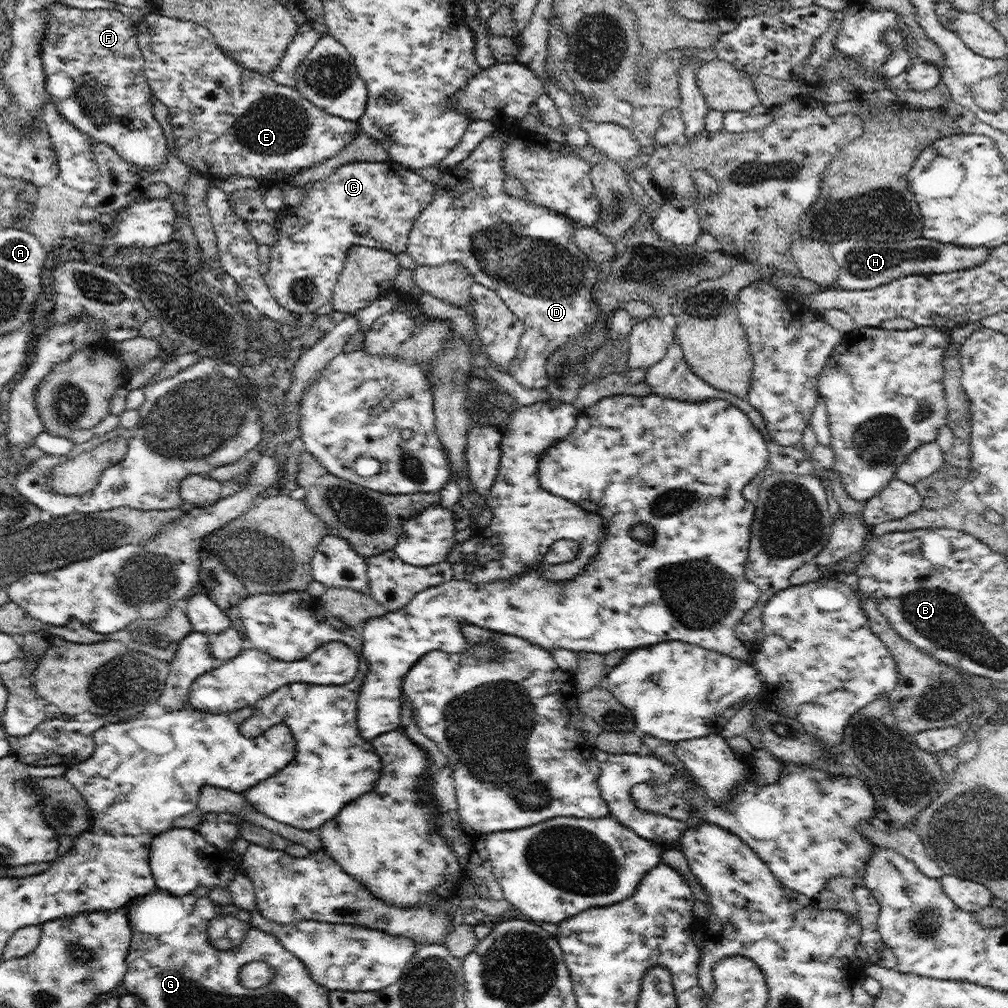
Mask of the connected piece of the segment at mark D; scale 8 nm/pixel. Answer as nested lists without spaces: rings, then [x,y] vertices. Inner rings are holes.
[[[497,126],[464,161],[443,170],[434,182],[435,191],[431,203],[421,212],[412,227],[406,252],[418,265],[462,263],[476,283],[498,294],[514,316],[524,324],[518,354],[506,371],[522,386],[539,389],[548,384],[545,365],[550,356],[578,335],[586,336],[598,322],[600,307],[594,299],[594,283],[603,277],[605,266],[592,262],[573,243],[571,236],[575,225],[571,218],[534,204],[528,198],[516,198],[505,193],[503,182],[507,173],[503,169],[503,146],[508,137],[504,127]]]

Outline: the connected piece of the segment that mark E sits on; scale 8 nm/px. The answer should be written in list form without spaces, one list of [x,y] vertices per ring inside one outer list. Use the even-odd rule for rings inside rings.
[[[150,12],[136,23],[136,27],[144,57],[143,71],[154,96],[167,106],[177,154],[211,182],[229,176],[270,179],[275,172],[294,173],[318,166],[327,158],[340,154],[359,135],[356,121],[328,114],[299,94],[296,88],[277,83],[272,74],[248,70],[224,54],[205,26]]]

